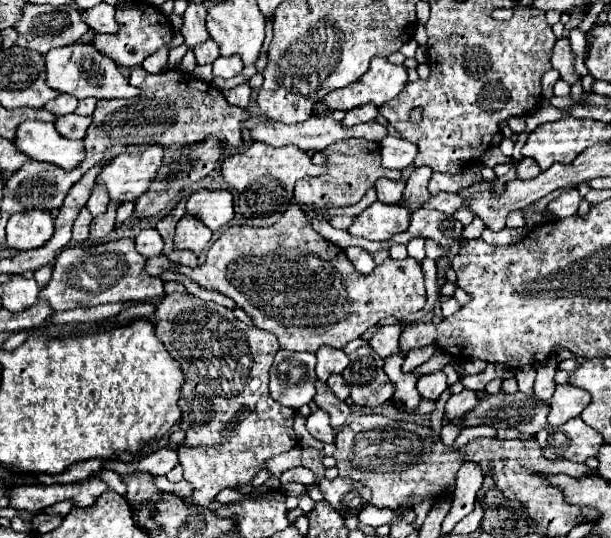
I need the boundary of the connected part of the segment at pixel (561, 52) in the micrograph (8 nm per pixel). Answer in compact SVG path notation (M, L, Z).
M559 38L559 40L555 42L553 52L551 52L551 66L561 74L561 78L563 78L567 84L575 84L575 82L581 80L579 76L575 76L569 38Z

